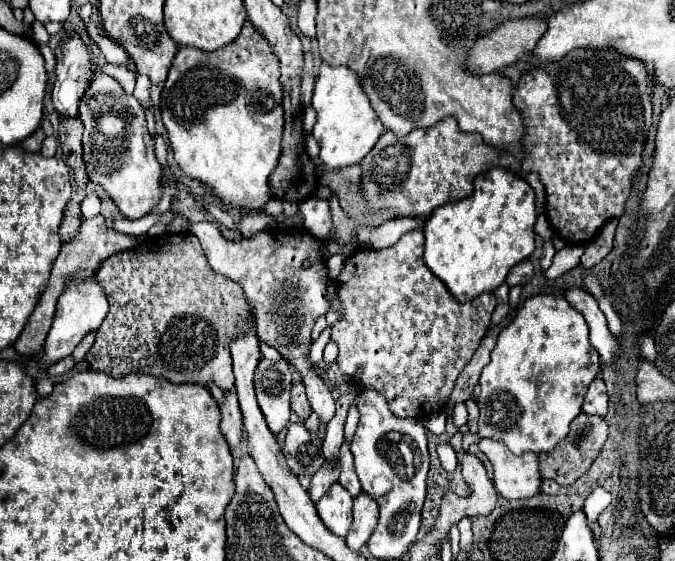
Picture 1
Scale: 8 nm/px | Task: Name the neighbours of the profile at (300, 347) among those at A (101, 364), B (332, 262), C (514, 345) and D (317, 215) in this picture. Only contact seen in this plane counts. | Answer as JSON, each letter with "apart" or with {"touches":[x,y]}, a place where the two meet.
{"A":{"touches":[224,275]},"B":{"touches":[327,270]},"C":"apart","D":{"touches":[312,234]}}

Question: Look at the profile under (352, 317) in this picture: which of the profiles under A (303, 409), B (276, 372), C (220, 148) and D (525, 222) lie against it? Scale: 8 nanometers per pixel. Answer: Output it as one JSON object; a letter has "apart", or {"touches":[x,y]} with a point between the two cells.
{"A":"apart","B":"apart","C":"apart","D":{"touches":[442,280]}}

